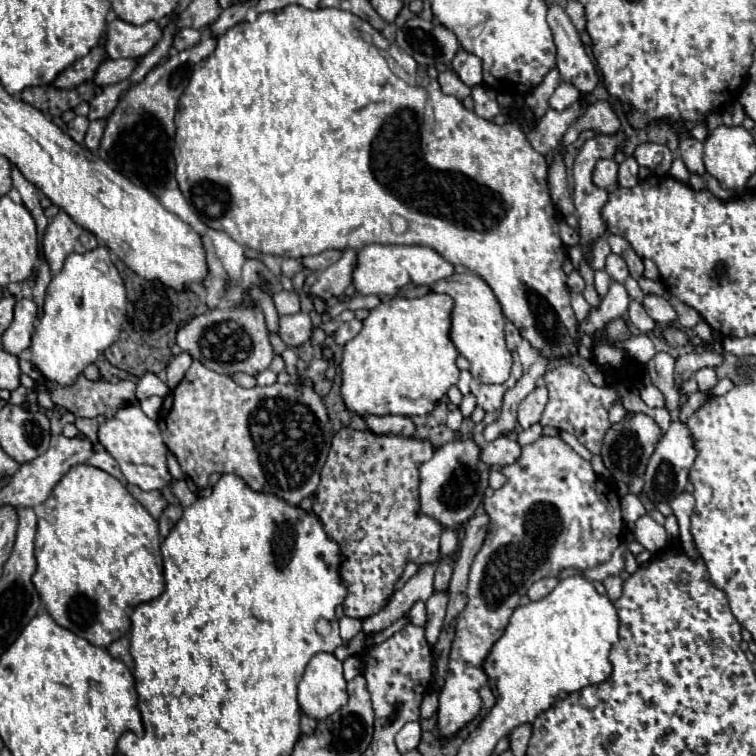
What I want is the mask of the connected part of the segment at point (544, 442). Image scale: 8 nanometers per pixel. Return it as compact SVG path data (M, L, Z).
M542 435L534 443L522 447L522 455L516 463L502 469L508 483L494 491L490 499L484 499L484 509L490 515L488 537L478 551L468 579L468 603L456 619L456 637L452 643L450 663L446 683L440 691L438 705L438 735L442 739L452 739L464 725L468 725L482 707L478 695L480 687L488 685L488 675L482 663L490 653L492 645L502 637L512 611L518 607L520 597L526 589L544 577L556 577L562 569L592 569L610 559L612 551L620 545L624 535L624 523L620 506L620 496L612 495L611 488L605 487L603 480L592 471L592 465L582 459L568 443L560 437Z

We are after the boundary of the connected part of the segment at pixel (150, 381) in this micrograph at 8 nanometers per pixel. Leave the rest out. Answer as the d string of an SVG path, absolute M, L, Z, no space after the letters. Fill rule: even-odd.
M146 373L138 379L136 383L136 399L142 401L142 399L148 399L152 395L158 395L158 397L164 397L170 389L166 387L164 381L160 381L154 373Z

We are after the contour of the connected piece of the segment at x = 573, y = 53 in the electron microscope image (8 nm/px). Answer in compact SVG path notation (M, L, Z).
M556 3L550 5L548 25L554 33L554 43L558 49L556 63L562 81L572 83L580 93L592 93L600 81L598 71L584 51L574 23L566 15L566 11Z

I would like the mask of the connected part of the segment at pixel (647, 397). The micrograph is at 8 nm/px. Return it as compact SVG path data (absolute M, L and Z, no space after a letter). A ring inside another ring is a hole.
M648 385L642 391L642 399L644 399L644 403L648 407L664 407L664 397L662 397L662 393L654 385Z

